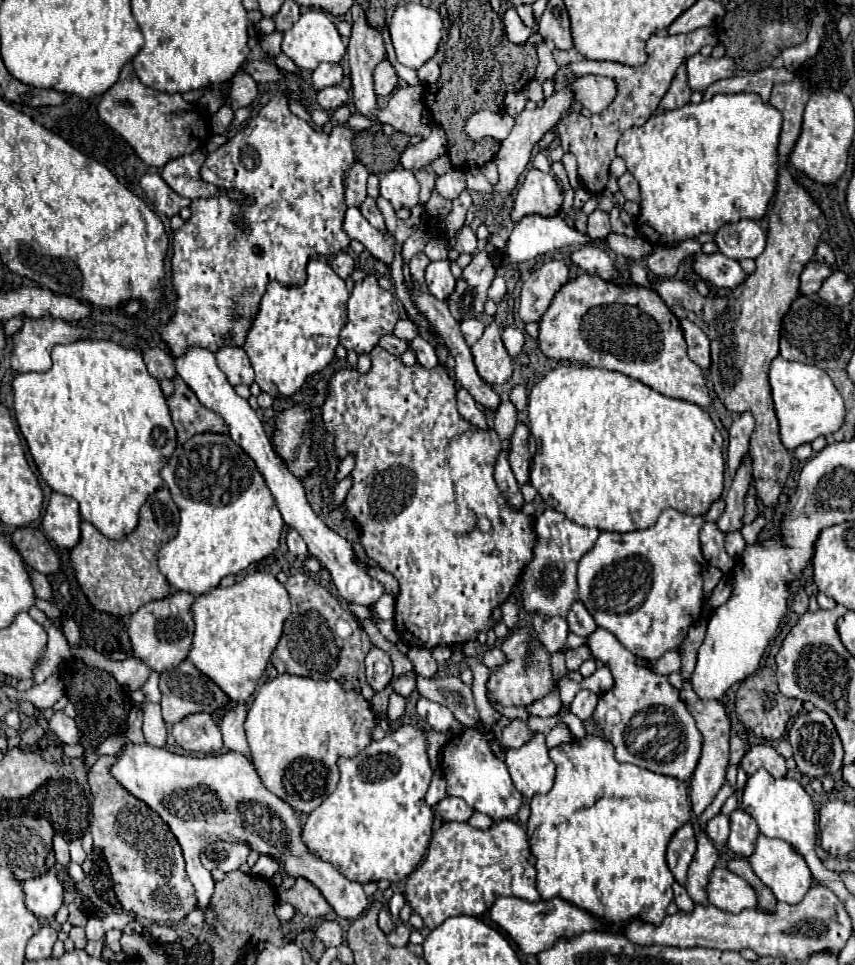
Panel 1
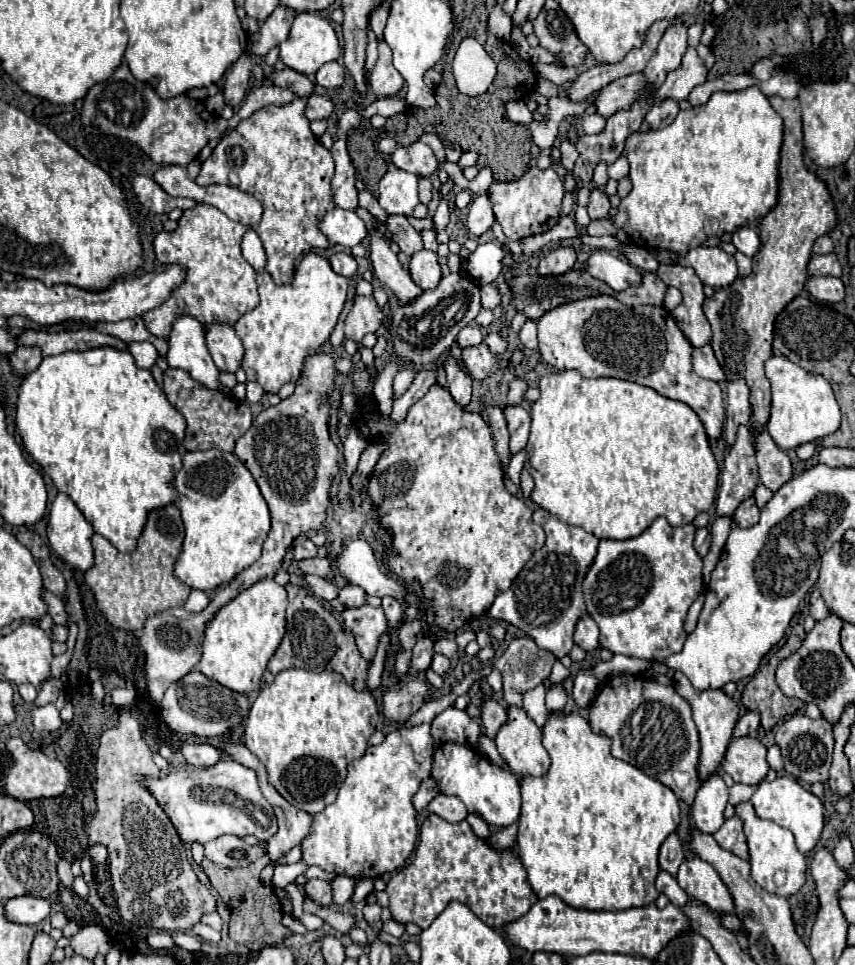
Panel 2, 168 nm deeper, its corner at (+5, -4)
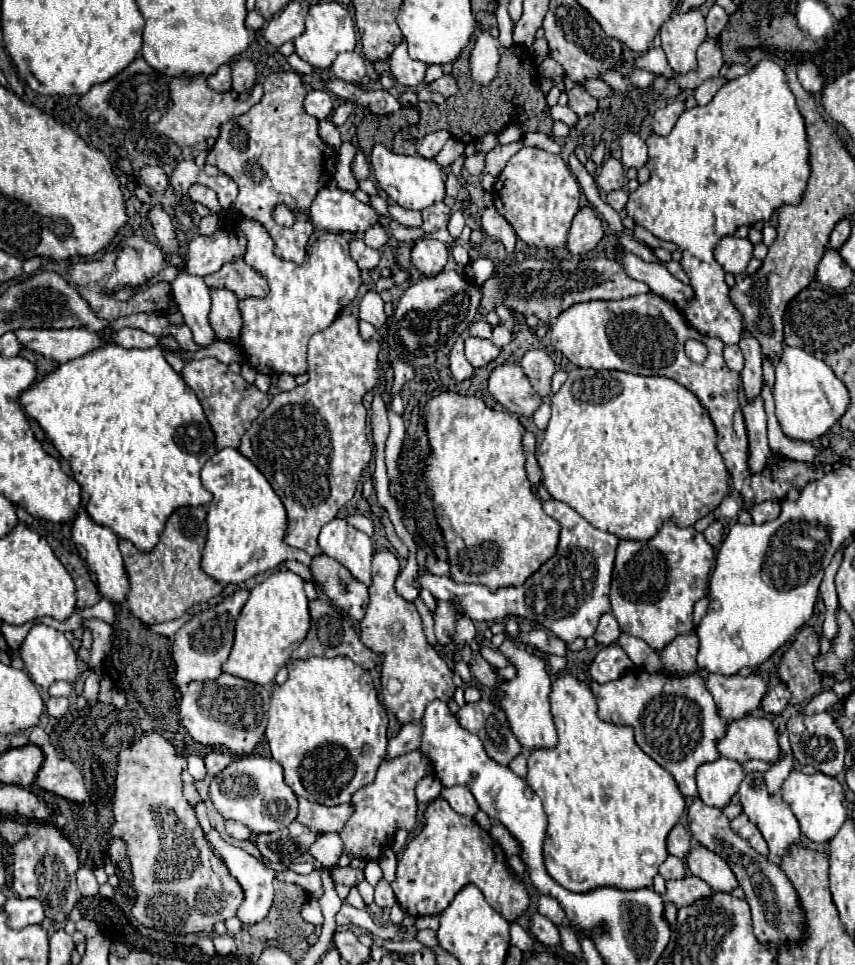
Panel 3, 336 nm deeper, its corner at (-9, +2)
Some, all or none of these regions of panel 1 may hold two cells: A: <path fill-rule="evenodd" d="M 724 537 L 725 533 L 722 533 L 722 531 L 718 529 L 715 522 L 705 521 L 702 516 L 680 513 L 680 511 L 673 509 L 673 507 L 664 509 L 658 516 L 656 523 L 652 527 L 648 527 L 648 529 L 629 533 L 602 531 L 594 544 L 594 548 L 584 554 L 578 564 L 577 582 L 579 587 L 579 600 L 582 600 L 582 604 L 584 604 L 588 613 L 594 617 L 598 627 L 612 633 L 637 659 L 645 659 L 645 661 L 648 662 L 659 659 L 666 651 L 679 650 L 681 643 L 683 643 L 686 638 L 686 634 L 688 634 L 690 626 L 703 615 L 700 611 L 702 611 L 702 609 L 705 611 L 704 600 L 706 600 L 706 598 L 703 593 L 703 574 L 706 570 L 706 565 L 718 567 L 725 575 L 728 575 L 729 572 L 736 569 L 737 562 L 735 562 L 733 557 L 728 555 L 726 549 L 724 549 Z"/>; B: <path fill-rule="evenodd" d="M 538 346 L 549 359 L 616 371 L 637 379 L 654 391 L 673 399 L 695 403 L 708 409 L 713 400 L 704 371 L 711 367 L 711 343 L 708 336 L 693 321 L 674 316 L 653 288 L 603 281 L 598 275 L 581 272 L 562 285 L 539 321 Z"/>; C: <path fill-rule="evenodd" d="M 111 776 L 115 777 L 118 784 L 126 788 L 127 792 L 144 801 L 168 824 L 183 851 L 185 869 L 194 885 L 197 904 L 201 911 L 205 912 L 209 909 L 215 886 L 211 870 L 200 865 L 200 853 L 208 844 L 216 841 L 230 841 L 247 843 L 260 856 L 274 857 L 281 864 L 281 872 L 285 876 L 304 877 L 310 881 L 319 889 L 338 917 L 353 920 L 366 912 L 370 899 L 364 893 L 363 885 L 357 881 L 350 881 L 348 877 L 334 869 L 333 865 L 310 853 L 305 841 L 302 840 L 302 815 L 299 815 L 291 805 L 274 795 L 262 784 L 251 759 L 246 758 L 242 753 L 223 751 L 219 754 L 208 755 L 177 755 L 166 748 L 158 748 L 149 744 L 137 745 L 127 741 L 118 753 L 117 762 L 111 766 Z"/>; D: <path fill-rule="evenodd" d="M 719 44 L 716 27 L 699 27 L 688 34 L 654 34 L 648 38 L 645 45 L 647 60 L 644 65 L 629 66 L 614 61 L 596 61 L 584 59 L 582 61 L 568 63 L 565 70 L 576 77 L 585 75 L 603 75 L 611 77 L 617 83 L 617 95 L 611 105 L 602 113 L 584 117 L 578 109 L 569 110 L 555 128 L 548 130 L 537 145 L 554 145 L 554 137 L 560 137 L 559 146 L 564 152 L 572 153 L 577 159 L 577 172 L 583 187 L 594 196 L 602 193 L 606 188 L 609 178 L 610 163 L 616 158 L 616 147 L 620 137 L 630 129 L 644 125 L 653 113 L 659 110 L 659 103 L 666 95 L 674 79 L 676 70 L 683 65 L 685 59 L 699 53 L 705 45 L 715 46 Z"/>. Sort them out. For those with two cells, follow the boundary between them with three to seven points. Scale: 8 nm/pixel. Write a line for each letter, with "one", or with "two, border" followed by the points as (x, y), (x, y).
A: two, border (705, 521), (699, 530), (698, 539), (706, 564)
B: two, border (680, 320), (679, 323), (686, 344), (686, 354), (703, 371)
C: one
D: one

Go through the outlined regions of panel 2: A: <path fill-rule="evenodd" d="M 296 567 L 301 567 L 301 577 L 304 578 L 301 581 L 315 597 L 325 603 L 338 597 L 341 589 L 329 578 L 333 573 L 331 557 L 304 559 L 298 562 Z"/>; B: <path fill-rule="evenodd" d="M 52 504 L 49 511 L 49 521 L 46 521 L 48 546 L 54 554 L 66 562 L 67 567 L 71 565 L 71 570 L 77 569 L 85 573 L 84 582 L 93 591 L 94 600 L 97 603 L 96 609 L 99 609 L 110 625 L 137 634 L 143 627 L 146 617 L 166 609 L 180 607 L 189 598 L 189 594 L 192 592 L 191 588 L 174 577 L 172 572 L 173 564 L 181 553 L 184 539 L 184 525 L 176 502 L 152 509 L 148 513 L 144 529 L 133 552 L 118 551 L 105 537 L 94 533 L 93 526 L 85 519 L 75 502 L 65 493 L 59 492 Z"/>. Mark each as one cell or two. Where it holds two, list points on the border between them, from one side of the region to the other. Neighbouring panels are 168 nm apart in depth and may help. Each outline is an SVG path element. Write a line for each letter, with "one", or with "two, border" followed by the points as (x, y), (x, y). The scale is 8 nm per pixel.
A: two, border (302, 573), (308, 572), (328, 578)
B: two, border (94, 533), (90, 537), (93, 551), (92, 565), (83, 571)

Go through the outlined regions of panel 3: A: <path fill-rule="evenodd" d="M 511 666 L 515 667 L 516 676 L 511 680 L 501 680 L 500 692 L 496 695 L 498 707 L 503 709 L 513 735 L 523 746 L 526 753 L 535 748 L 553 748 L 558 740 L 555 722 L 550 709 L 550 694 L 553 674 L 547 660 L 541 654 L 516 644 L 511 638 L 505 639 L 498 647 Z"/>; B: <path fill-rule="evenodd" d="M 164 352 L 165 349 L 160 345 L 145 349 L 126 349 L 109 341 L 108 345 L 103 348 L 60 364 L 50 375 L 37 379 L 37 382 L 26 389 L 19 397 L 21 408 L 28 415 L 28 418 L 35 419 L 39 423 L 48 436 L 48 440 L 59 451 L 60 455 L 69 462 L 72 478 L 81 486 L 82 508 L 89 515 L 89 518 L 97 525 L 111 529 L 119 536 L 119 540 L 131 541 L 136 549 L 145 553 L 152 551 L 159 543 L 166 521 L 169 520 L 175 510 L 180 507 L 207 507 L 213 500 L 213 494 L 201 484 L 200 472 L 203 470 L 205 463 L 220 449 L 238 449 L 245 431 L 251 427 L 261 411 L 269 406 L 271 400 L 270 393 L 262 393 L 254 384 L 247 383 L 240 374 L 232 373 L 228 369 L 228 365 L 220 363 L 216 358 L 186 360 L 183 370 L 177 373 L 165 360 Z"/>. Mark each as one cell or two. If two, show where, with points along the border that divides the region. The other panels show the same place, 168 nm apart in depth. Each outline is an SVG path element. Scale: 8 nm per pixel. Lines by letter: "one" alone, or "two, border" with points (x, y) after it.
A: one
B: two, border (180, 373), (200, 402), (218, 449)

